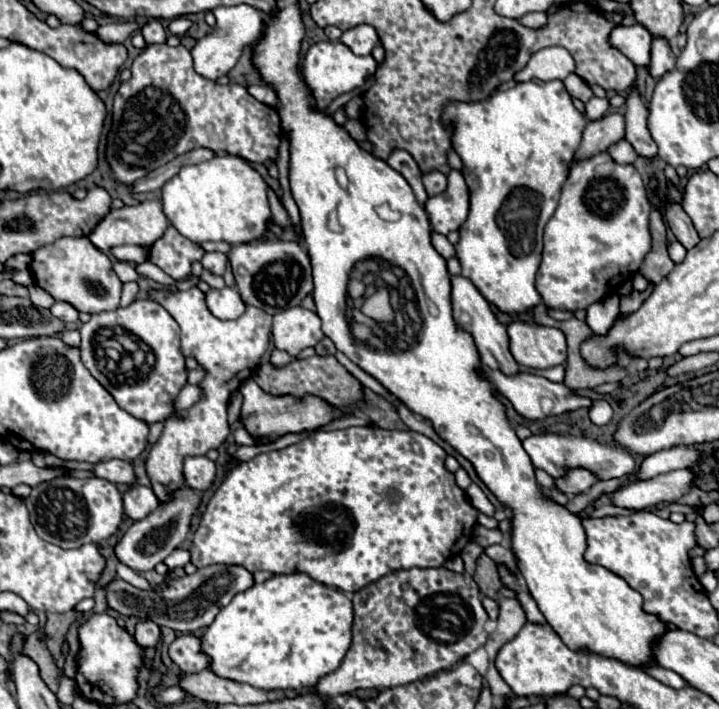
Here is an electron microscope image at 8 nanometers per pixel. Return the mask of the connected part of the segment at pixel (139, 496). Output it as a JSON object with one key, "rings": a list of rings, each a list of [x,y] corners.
{"rings":[[[133,485],[133,487],[123,495],[125,513],[127,513],[133,521],[147,517],[147,513],[155,511],[155,505],[159,505],[159,499],[157,499],[157,495],[153,493],[153,489],[151,489],[151,487],[145,487],[145,485]]]}

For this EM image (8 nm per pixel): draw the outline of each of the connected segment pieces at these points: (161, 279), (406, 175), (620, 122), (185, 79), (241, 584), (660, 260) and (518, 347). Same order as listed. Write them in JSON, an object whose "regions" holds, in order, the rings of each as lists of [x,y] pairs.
{"regions":[[[[144,261],[143,263],[137,264],[135,269],[137,273],[148,276],[163,286],[176,288],[178,290],[190,289],[187,288],[186,279],[184,281],[175,281],[166,273],[164,273],[159,267],[155,266],[149,261]]],[[[395,149],[389,159],[387,159],[387,165],[393,167],[397,173],[403,175],[403,179],[411,185],[413,193],[415,193],[415,199],[421,207],[425,207],[425,201],[427,201],[427,193],[423,189],[423,183],[421,183],[421,169],[417,167],[415,159],[407,153],[407,151],[401,151],[401,149]]],[[[607,113],[599,121],[591,121],[583,131],[583,141],[575,151],[573,165],[577,161],[589,159],[597,153],[607,151],[613,143],[621,141],[625,137],[625,117],[617,113]]],[[[149,45],[133,61],[131,73],[131,79],[121,83],[115,95],[113,121],[105,145],[105,159],[115,183],[131,187],[153,169],[199,147],[225,151],[255,163],[277,159],[283,131],[277,111],[253,99],[241,85],[215,85],[199,77],[193,69],[191,53],[183,45]]],[[[203,567],[197,569],[193,575],[167,581],[167,585],[157,591],[143,591],[123,579],[113,579],[107,587],[107,603],[121,615],[151,619],[157,625],[165,625],[181,633],[193,633],[197,629],[209,627],[221,607],[225,607],[237,593],[249,589],[251,585],[253,575],[243,567]]],[[[655,207],[651,211],[651,235],[653,235],[653,249],[645,257],[643,265],[639,267],[639,273],[645,275],[649,281],[659,283],[673,269],[673,261],[667,253],[665,221],[663,221],[663,215],[661,215],[659,207]]],[[[513,321],[507,325],[507,335],[513,359],[527,369],[549,369],[567,359],[565,335],[555,327]]]]}

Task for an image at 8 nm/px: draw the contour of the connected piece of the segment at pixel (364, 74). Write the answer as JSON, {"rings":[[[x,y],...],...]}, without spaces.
{"rings":[[[319,41],[307,49],[303,67],[301,67],[301,75],[303,75],[303,83],[307,85],[309,95],[313,97],[315,111],[321,111],[335,97],[361,89],[369,81],[369,77],[375,73],[375,69],[377,69],[377,63],[371,55],[359,57],[341,41]]]}

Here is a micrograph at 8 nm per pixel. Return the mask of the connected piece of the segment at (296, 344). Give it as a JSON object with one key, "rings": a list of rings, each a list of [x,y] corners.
{"rings":[[[291,307],[273,315],[271,337],[277,349],[297,357],[305,347],[317,345],[325,335],[317,313],[303,307]]]}

